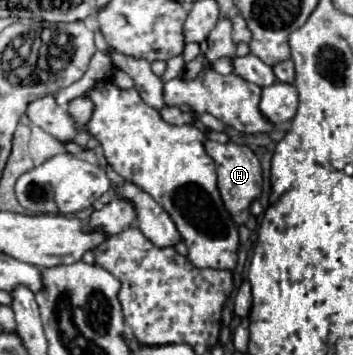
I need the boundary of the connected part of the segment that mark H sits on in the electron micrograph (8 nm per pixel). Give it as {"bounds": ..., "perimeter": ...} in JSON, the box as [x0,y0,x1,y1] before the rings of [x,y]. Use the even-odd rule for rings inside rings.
{"bounds":[206,140,262,224],"perimeter":[[[212,140],[206,142],[206,152],[216,162],[218,188],[220,188],[226,210],[230,212],[236,224],[244,224],[250,216],[250,204],[262,194],[262,168],[256,154],[248,146],[238,146],[234,142],[220,144]]]}

